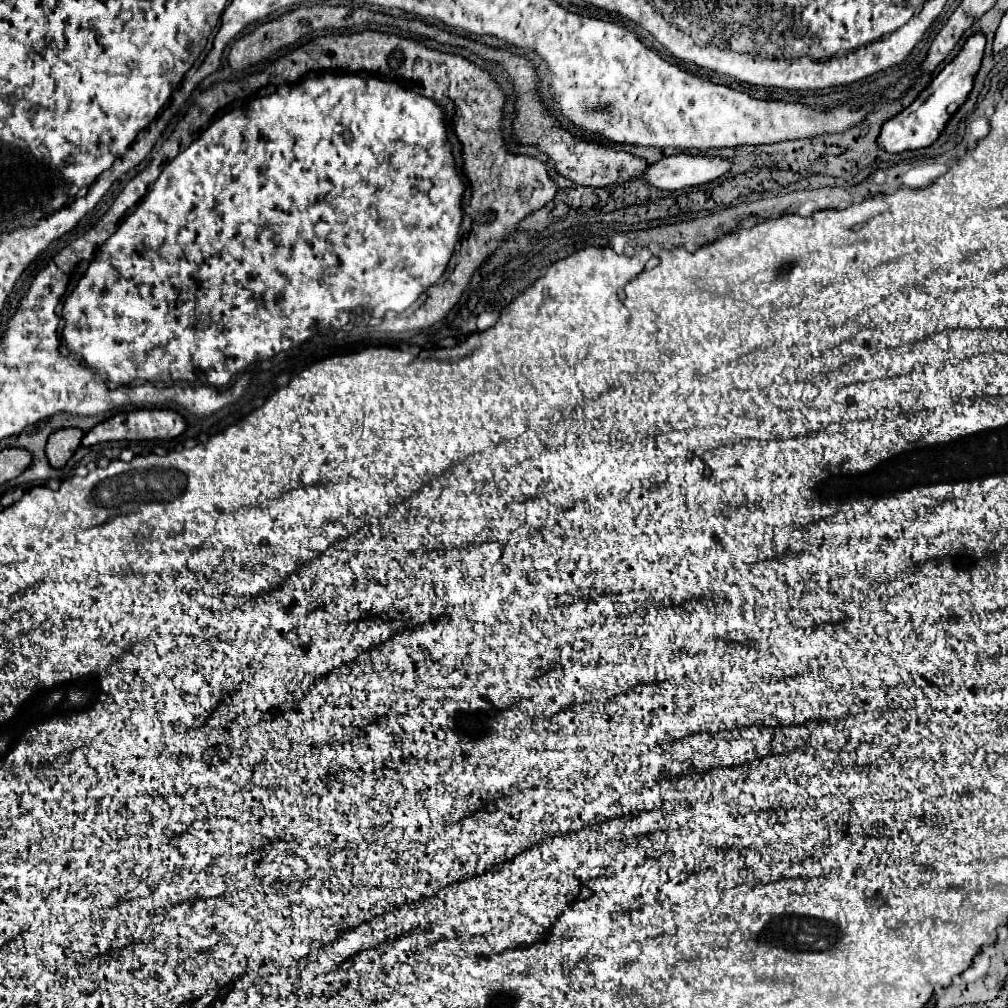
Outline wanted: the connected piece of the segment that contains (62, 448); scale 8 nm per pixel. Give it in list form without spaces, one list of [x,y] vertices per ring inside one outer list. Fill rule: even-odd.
[[[59,429],[59,431],[55,431],[49,437],[47,447],[45,447],[45,453],[47,453],[51,467],[61,469],[69,461],[69,457],[77,451],[77,447],[81,445],[81,437],[83,437],[83,431],[79,431],[79,429]]]

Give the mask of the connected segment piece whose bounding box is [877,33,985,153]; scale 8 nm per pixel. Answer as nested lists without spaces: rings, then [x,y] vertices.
[[[981,33],[971,35],[967,39],[967,43],[963,45],[963,49],[959,51],[959,55],[943,67],[943,71],[929,83],[929,87],[915,101],[905,111],[901,111],[899,115],[895,115],[893,119],[883,123],[881,133],[877,137],[877,145],[889,153],[913,151],[913,149],[933,145],[949,121],[947,107],[951,103],[959,103],[959,105],[965,103],[965,99],[973,87],[973,79],[979,71],[979,65],[983,59],[983,49],[985,49],[985,37]]]

